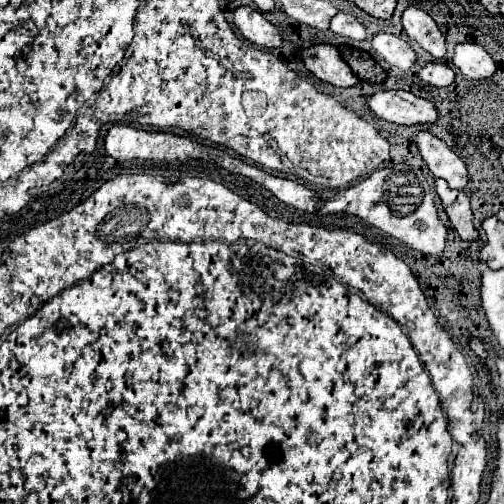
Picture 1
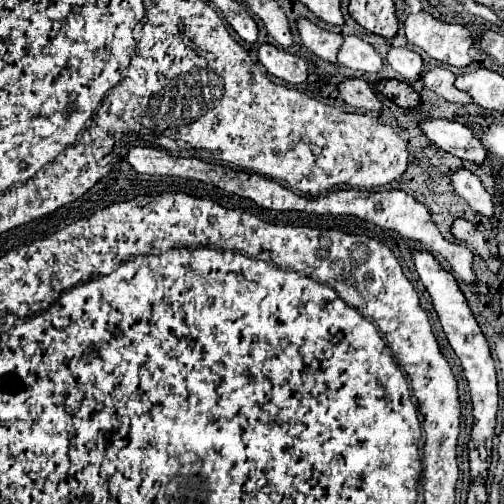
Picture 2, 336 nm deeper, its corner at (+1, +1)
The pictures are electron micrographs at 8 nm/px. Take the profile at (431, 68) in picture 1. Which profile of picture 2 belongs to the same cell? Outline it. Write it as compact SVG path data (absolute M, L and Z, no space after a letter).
M434 68L424 74L424 84L428 90L446 98L448 102L472 104L470 96L466 96L464 92L458 92L458 88L454 88L454 80L456 80L456 76L448 68Z

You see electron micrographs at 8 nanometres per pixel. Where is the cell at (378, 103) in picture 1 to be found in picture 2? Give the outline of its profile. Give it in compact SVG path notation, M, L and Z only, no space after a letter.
M428 120L422 122L420 128L444 152L462 160L470 160L476 166L484 164L486 150L482 142L472 134L472 130L464 124L452 120Z

